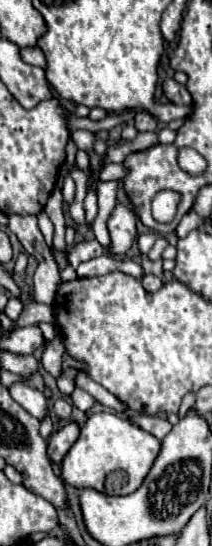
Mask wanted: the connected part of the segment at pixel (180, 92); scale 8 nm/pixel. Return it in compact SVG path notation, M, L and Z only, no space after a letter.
M167 78L167 80L163 82L163 92L165 92L165 96L167 96L173 104L191 104L191 102L193 102L187 86L175 82L173 78Z

